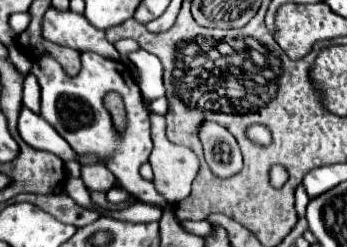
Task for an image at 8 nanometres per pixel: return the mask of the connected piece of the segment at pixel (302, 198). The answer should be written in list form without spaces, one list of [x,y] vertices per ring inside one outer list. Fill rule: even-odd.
[[[299,184],[297,190],[295,190],[295,209],[299,217],[305,217],[308,201],[309,198],[308,195],[305,194],[305,190],[303,190],[303,184]]]

